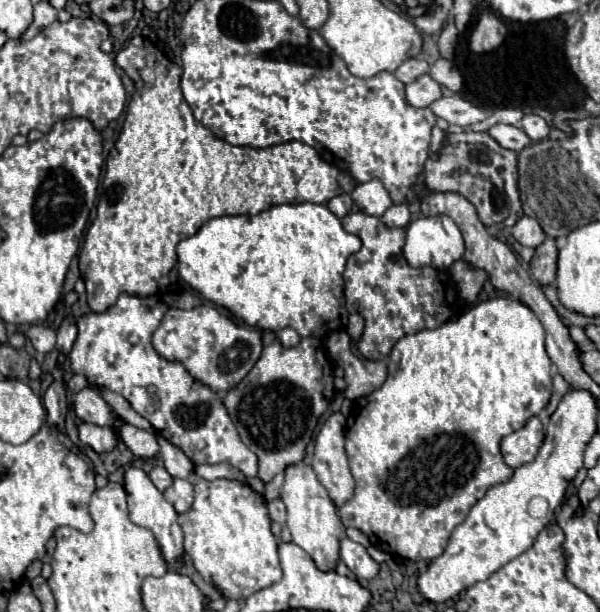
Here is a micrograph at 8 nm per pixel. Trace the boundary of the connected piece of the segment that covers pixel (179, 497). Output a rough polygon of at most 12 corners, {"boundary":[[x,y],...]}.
{"boundary":[[176,478],[164,498],[178,514],[192,506],[194,488]]}

